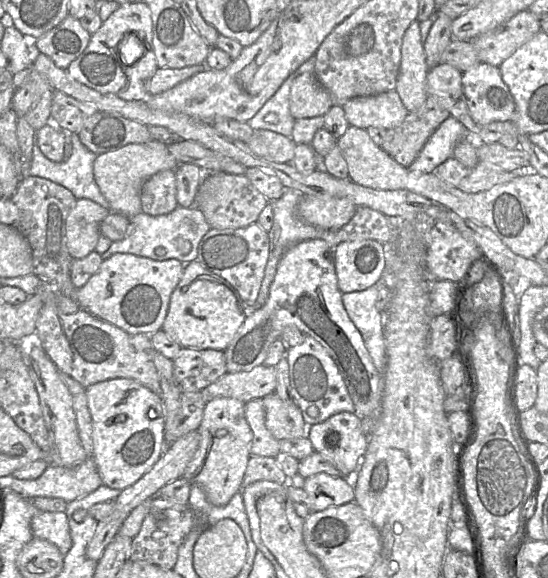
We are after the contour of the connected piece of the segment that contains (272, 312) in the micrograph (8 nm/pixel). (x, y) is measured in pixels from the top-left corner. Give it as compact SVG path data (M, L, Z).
M309 239L289 247L280 259L265 304L250 310L224 350L228 373L250 371L263 364L269 346L280 339L286 326L294 325L316 339L335 361L361 419L378 412L383 392L383 375L375 367L363 337L348 316L338 287L331 247L323 239Z

